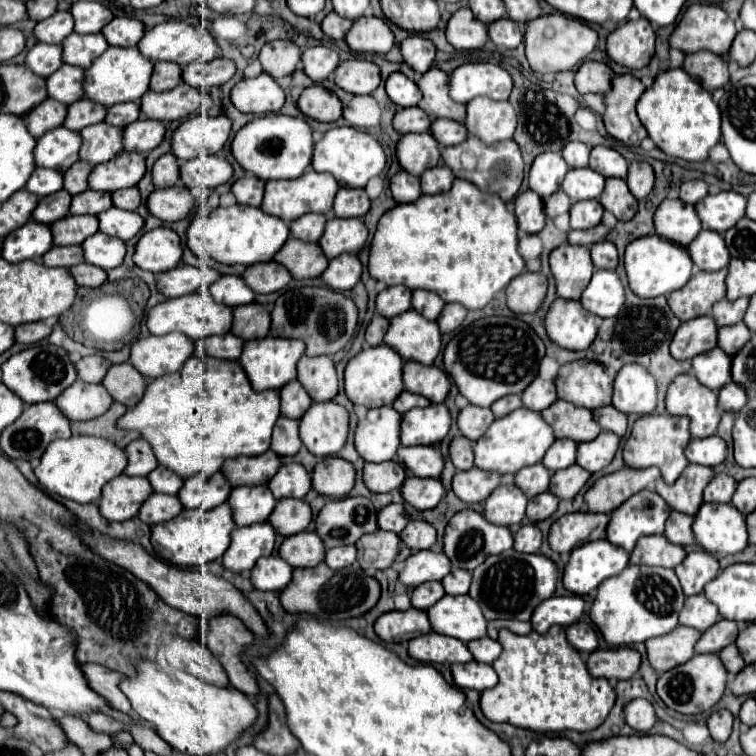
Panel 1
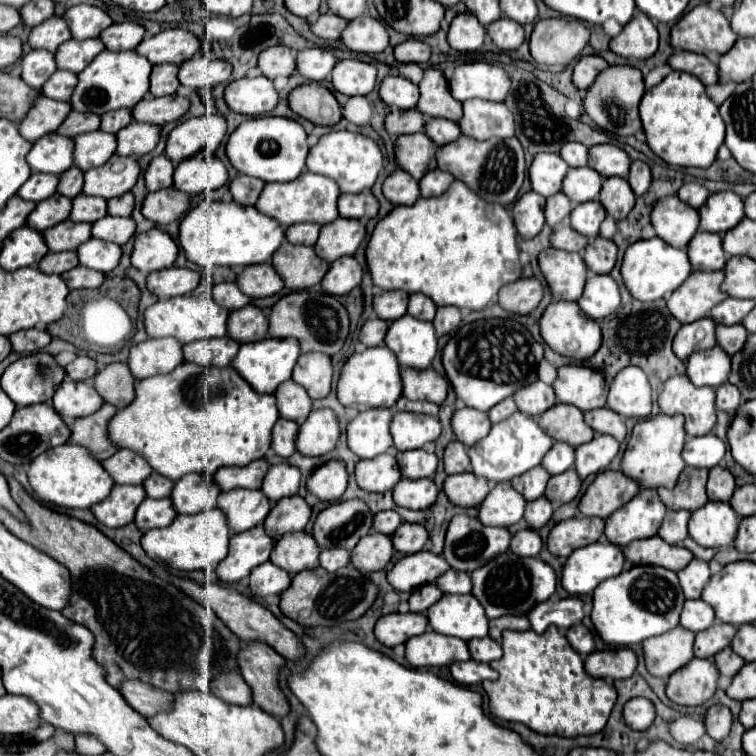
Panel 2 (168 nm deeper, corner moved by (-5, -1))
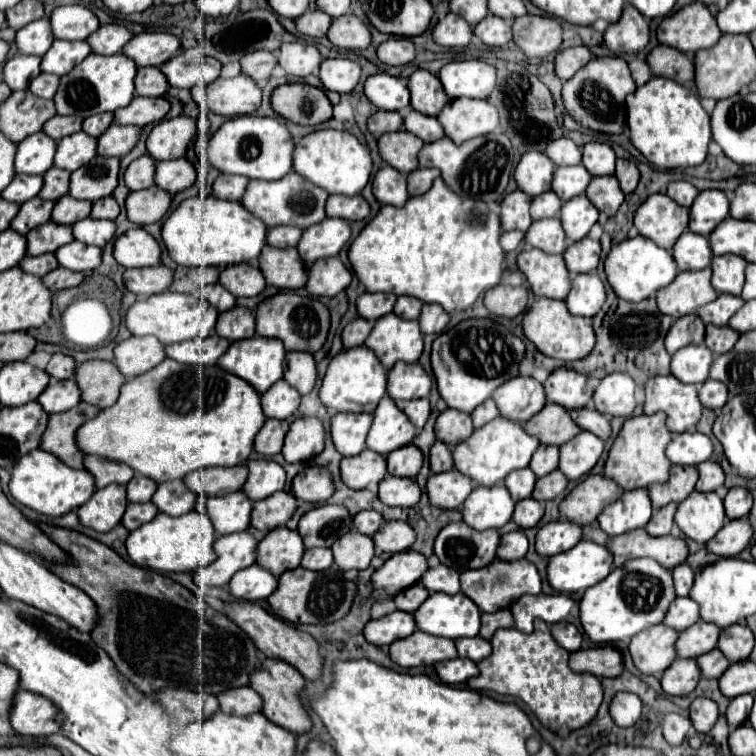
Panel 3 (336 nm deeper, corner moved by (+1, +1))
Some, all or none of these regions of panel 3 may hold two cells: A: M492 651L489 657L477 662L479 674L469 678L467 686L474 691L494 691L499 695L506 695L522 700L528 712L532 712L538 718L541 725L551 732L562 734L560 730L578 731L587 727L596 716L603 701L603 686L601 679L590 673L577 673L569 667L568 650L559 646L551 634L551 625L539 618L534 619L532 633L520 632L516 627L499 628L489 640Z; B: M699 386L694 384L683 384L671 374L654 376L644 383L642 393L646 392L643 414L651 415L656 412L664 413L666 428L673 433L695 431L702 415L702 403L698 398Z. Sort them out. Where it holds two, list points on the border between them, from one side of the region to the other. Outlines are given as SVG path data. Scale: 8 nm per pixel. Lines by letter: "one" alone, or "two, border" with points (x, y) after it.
A: one
B: one

